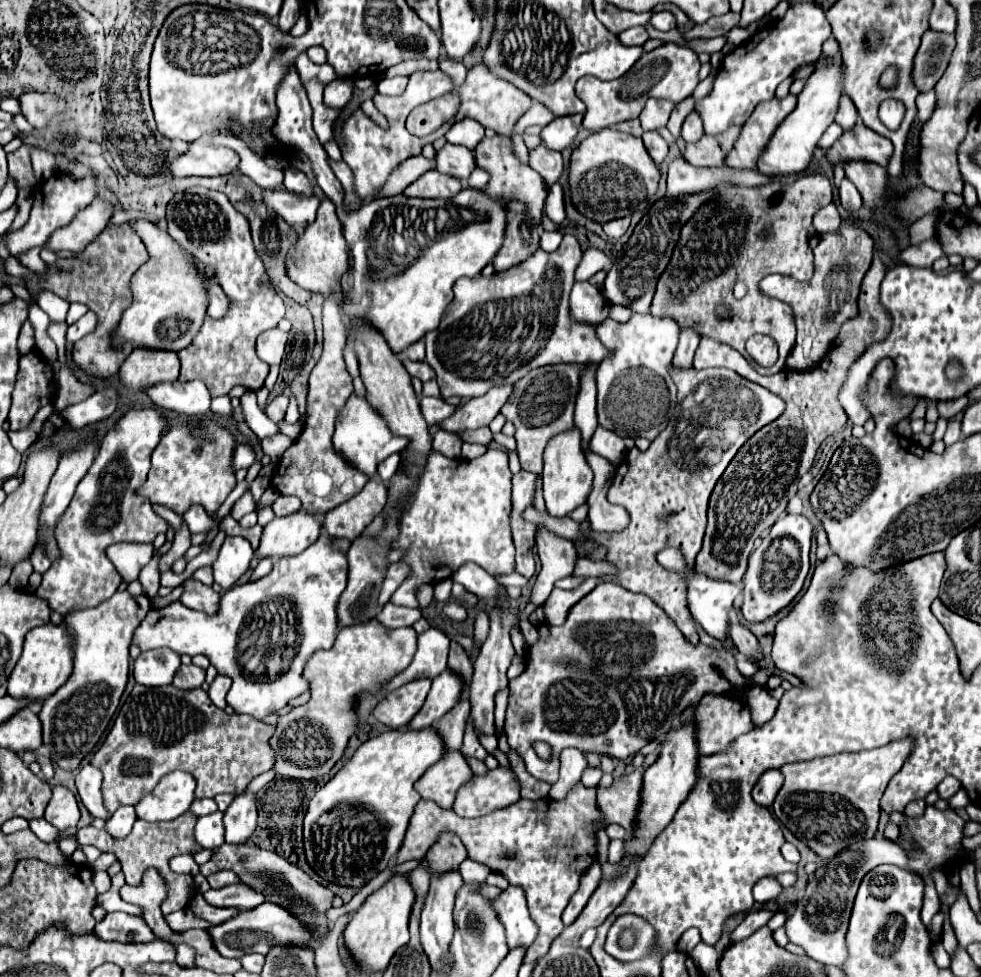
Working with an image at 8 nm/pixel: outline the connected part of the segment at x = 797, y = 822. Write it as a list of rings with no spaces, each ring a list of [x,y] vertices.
[[[904,737],[872,751],[838,753],[832,757],[816,757],[784,765],[780,767],[784,785],[772,804],[773,813],[818,857],[832,859],[840,849],[844,849],[844,841],[848,837],[874,837],[882,793],[888,781],[910,757],[912,749],[914,739]]]

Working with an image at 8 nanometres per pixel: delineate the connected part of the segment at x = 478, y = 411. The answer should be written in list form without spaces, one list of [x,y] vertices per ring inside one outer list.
[[[512,385],[508,387],[492,387],[486,395],[474,397],[460,405],[448,421],[442,421],[442,429],[452,433],[462,433],[470,429],[480,429],[490,425],[490,421],[498,415],[500,407],[506,403],[506,399],[512,393]]]

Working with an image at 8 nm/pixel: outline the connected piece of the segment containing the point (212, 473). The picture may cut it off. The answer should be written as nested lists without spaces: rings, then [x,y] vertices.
[[[214,421],[184,423],[172,427],[152,453],[148,481],[140,489],[140,495],[146,495],[152,503],[168,505],[178,515],[182,515],[194,503],[204,505],[208,513],[216,511],[228,493],[236,487],[234,473],[228,467],[234,445],[236,441],[232,439],[230,431],[216,425]]]

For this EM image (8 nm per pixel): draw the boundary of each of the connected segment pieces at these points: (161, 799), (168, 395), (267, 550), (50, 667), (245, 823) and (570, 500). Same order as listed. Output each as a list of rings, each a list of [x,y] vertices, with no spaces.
[[[172,771],[148,797],[136,803],[138,819],[158,823],[158,821],[172,821],[186,813],[194,801],[196,779],[186,771]]]
[[[174,381],[172,385],[156,385],[156,389],[148,391],[148,397],[158,407],[176,411],[178,415],[190,415],[190,419],[210,417],[210,393],[200,381]]]
[[[292,513],[276,517],[264,527],[258,555],[260,557],[284,557],[296,555],[312,545],[322,533],[322,519],[314,513]]]
[[[46,623],[42,627],[34,627],[32,631],[28,631],[24,641],[24,653],[8,679],[8,693],[12,697],[28,697],[34,701],[52,695],[72,673],[74,643],[76,641],[72,639],[72,633],[68,633],[68,627],[64,623]]]
[[[244,791],[224,811],[226,843],[244,843],[256,829],[256,793]]]
[[[574,427],[568,433],[556,435],[550,443],[548,449],[544,451],[544,473],[541,474],[544,481],[544,501],[546,501],[546,511],[552,517],[568,517],[576,507],[584,505],[590,491],[592,491],[592,469],[586,463],[582,445],[580,445],[580,433]]]

